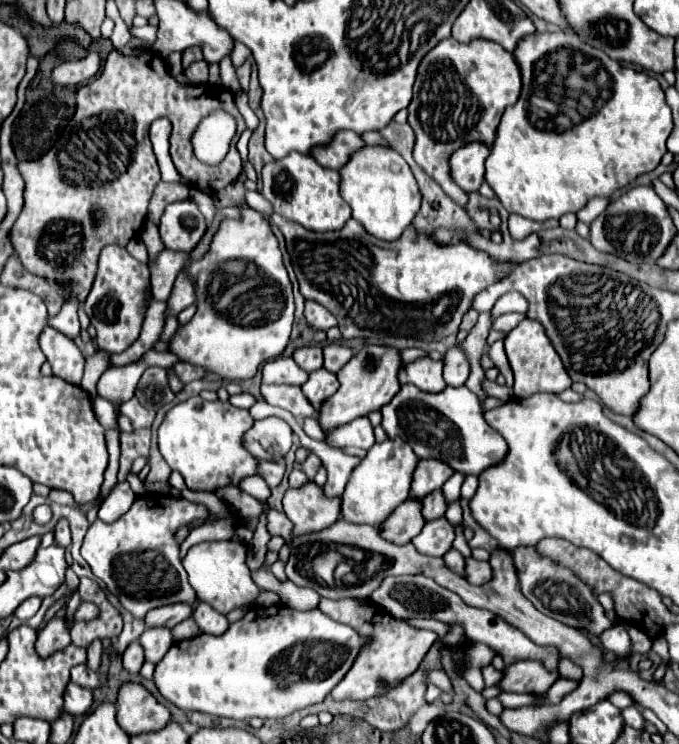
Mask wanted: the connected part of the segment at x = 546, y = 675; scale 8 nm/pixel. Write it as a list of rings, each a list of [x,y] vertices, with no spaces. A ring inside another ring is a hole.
[[[516,662],[502,670],[502,680],[498,686],[504,692],[522,692],[522,694],[540,694],[546,692],[554,680],[558,678],[556,672],[544,670],[540,662]]]

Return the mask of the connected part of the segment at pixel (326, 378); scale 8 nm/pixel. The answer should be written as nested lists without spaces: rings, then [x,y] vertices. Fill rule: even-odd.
[[[326,368],[314,370],[308,380],[302,384],[302,392],[312,402],[312,406],[318,410],[320,404],[338,390],[338,378],[334,372],[328,372]]]

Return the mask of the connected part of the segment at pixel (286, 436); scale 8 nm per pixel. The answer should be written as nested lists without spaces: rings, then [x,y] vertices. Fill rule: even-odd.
[[[268,416],[264,420],[256,420],[254,426],[244,434],[244,446],[246,450],[260,460],[268,460],[268,462],[284,462],[284,454],[290,450],[292,446],[292,428],[278,416]]]

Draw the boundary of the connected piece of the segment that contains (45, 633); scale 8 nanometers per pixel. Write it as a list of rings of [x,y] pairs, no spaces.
[[[66,616],[50,618],[44,626],[44,630],[38,634],[36,642],[36,652],[40,656],[50,656],[56,650],[62,650],[64,646],[70,644],[70,620]]]

